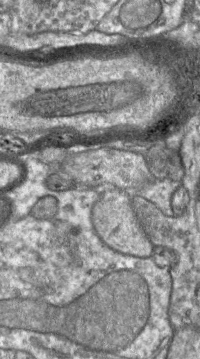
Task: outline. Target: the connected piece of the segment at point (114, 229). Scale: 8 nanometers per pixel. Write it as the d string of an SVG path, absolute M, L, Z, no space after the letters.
M105 187L92 207L91 220L95 232L111 249L140 258L151 257L154 246L144 233L132 207L132 192L117 187Z

